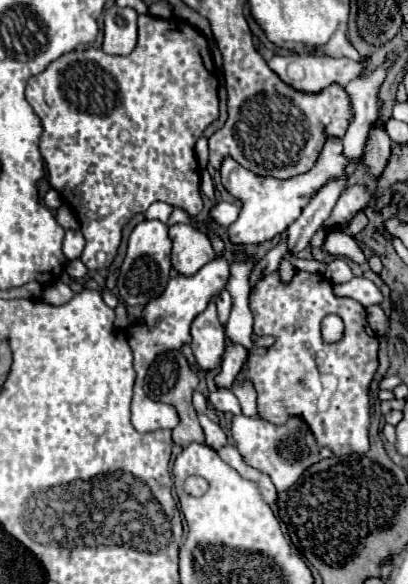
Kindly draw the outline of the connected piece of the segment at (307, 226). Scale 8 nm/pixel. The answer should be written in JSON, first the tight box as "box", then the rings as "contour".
{"box":[287,174,349,254],"contour":[[[345,174],[345,178],[333,180],[329,184],[325,184],[309,202],[309,206],[305,206],[303,214],[287,228],[289,232],[289,250],[291,254],[297,254],[299,250],[309,246],[309,240],[315,236],[315,232],[323,226],[323,222],[329,218],[343,186],[349,174]]]}

